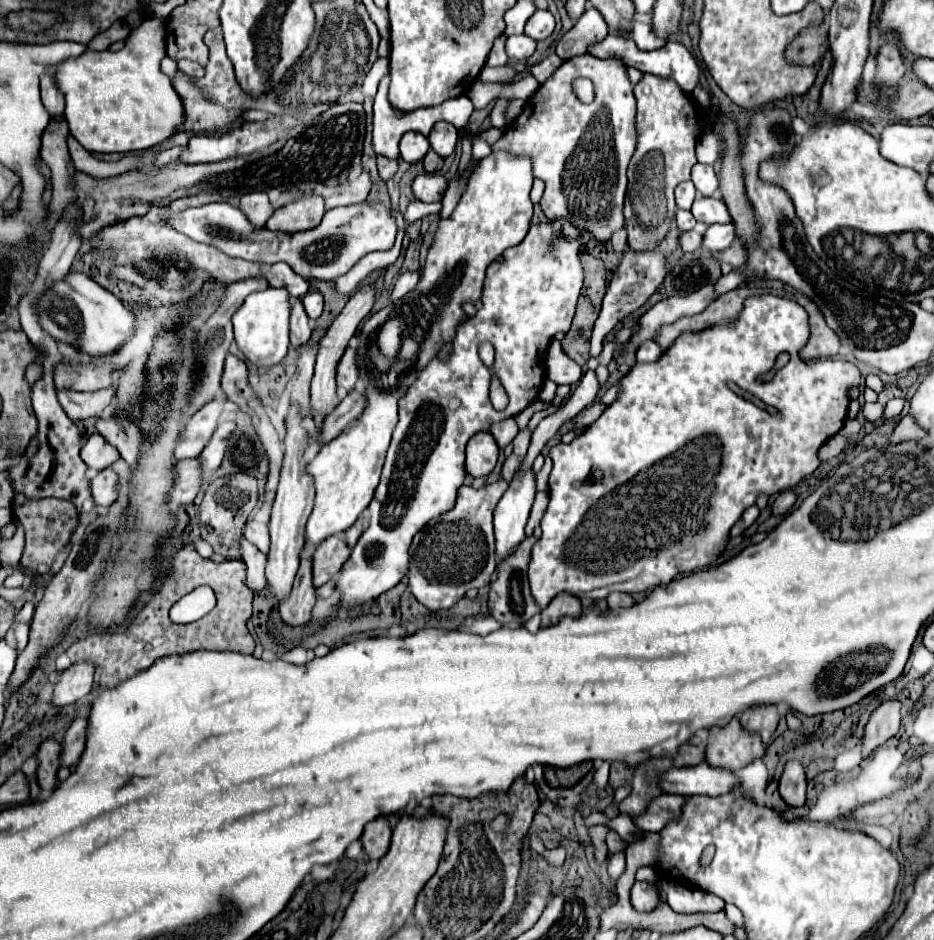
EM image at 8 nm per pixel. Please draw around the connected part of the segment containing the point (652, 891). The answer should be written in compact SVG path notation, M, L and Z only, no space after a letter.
M636 881L632 887L632 905L638 911L652 911L660 905L660 887L648 881Z

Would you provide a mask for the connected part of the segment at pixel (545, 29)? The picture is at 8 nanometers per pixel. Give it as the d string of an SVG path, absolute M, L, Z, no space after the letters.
M536 11L524 29L524 33L536 41L550 37L552 31L554 31L554 17L550 11Z

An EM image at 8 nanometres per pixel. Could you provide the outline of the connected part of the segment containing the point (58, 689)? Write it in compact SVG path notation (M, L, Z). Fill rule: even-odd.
M86 661L72 663L60 675L60 681L54 685L52 705L64 707L64 705L70 705L70 703L86 697L92 691L94 673L96 673L96 667L92 663L86 663Z

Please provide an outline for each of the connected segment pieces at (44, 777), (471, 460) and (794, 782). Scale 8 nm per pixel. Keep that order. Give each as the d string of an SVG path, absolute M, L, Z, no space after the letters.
M54 737L42 741L42 745L36 751L36 759L38 759L36 781L42 789L54 789L56 785L58 765L56 765L56 757L52 755L58 755L58 753L60 753L60 743Z
M476 433L466 445L466 471L474 479L488 477L498 461L498 445L490 433Z
M788 761L780 779L780 795L788 807L802 807L806 803L806 775L798 761Z

